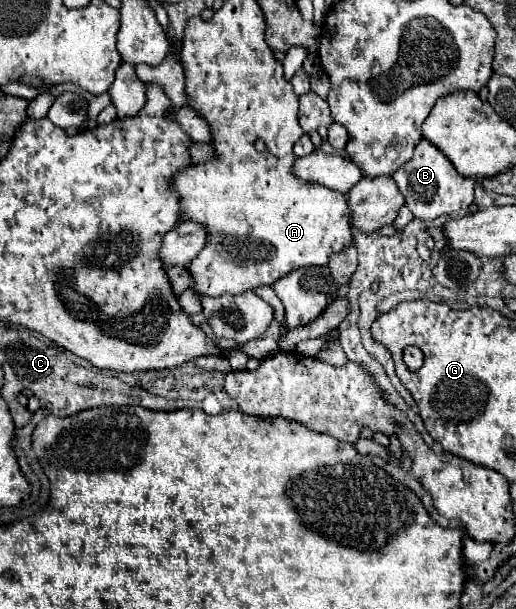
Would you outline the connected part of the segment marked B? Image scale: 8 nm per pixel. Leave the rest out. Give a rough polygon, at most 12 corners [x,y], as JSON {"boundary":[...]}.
{"boundary":[[426,139],[392,177],[422,221],[464,211],[474,179]]}

